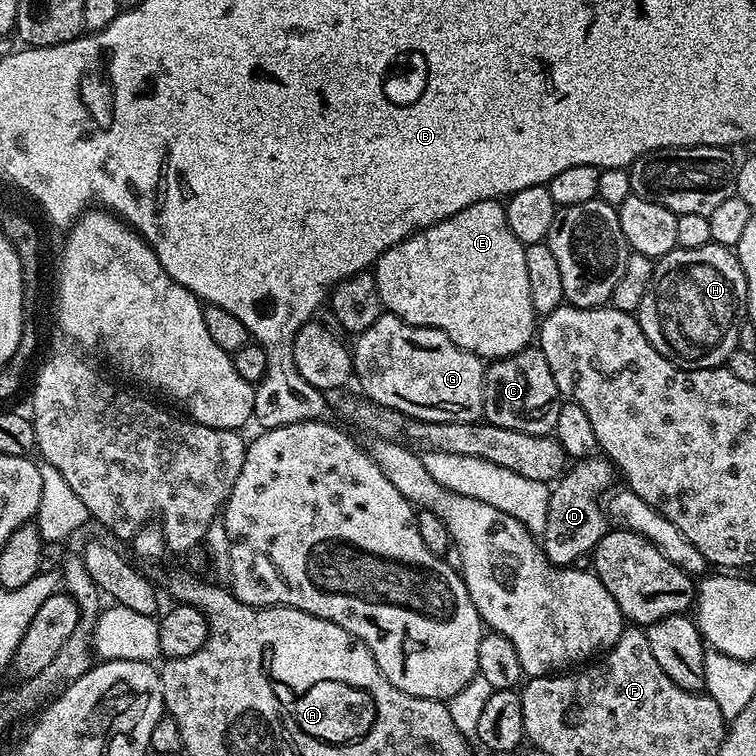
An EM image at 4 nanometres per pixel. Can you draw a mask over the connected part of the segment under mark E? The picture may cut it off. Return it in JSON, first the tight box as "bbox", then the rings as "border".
{"bbox":[374,200,538,360],"border":[[[479,200],[474,206],[466,206],[466,210],[458,210],[458,214],[446,217],[429,228],[421,228],[420,231],[408,236],[402,242],[398,242],[390,250],[386,250],[376,259],[374,275],[381,305],[391,315],[402,318],[414,326],[426,326],[437,328],[454,342],[463,352],[473,352],[481,358],[501,360],[504,356],[513,356],[514,353],[522,351],[533,343],[534,333],[538,328],[538,314],[534,310],[534,302],[530,302],[530,277],[526,271],[526,245],[518,238],[514,238],[514,230],[510,230],[510,222],[506,222],[506,210],[500,200]]]}

